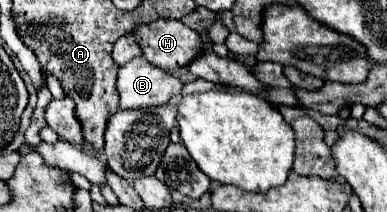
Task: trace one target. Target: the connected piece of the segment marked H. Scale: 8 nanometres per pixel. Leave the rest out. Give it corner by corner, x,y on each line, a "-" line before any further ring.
155,20
137,26
135,38
143,56
163,70
185,68
203,52
201,34
187,28
181,20

